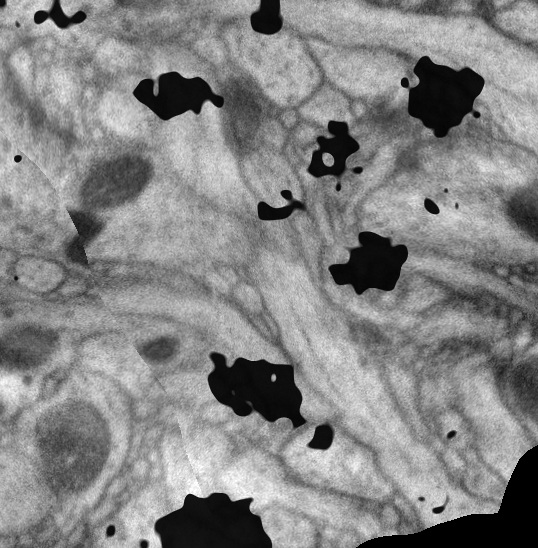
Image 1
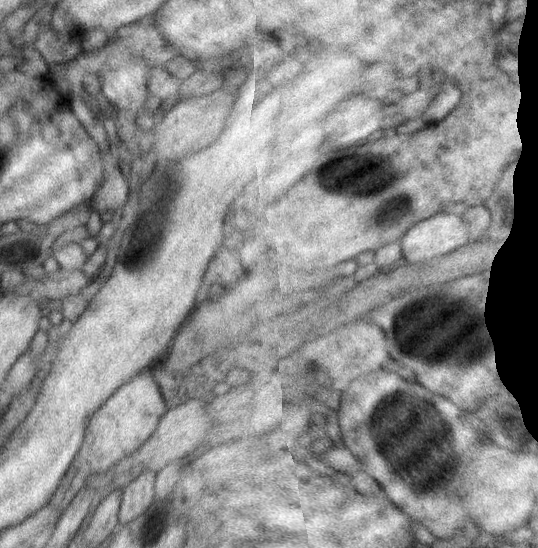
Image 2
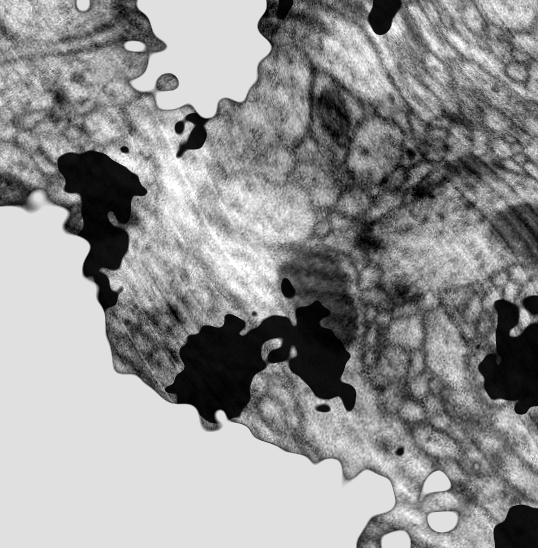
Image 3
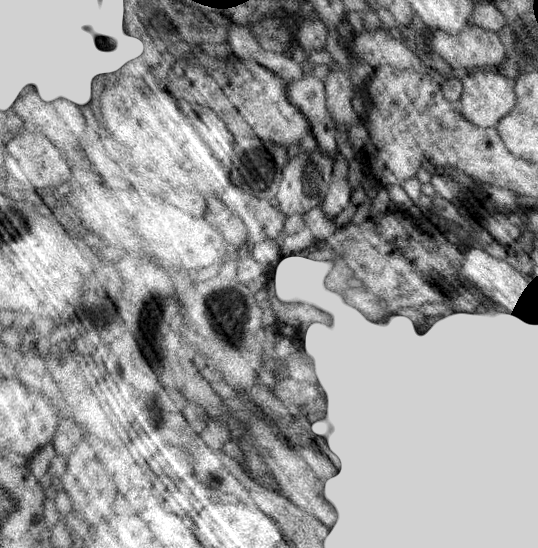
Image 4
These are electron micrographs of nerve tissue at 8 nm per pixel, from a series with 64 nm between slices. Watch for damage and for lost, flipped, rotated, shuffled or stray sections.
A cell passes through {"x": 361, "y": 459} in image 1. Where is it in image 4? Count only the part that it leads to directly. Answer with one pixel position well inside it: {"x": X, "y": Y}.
{"x": 241, "y": 537}

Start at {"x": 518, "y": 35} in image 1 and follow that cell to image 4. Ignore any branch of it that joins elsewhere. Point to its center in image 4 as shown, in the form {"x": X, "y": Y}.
{"x": 488, "y": 97}

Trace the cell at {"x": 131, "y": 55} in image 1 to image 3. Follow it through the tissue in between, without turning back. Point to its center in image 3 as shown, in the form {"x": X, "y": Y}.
{"x": 104, "y": 126}

